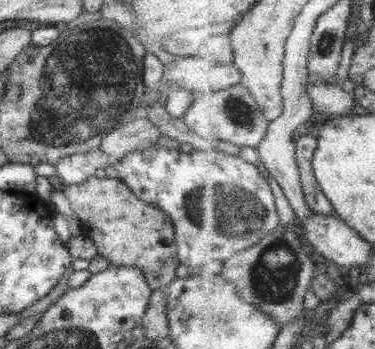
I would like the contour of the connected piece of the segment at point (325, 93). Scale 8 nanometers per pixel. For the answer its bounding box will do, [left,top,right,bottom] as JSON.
[307,80,358,115]

